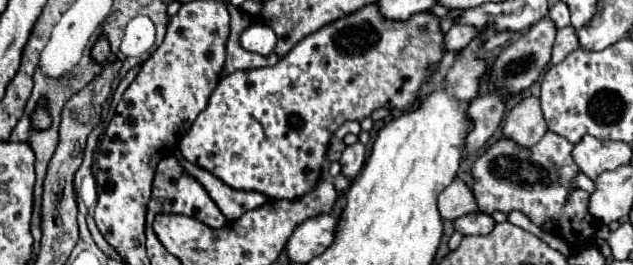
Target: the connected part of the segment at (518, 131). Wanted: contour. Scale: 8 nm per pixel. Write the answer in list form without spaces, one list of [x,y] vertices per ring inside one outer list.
[[[529,96],[521,104],[517,104],[509,112],[509,116],[505,118],[505,124],[503,124],[505,138],[515,140],[523,148],[535,146],[543,138],[545,132],[547,132],[547,124],[545,124],[545,118],[541,112],[539,98],[535,98],[535,96]]]

